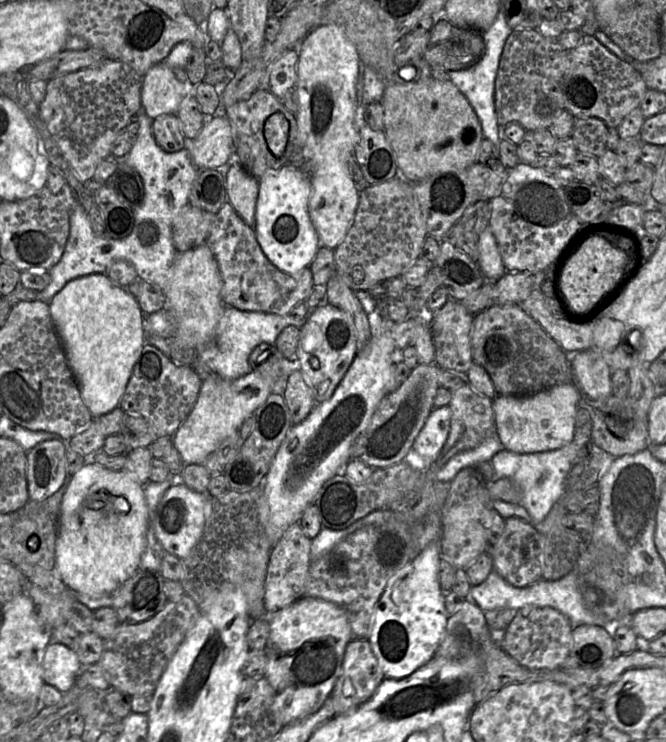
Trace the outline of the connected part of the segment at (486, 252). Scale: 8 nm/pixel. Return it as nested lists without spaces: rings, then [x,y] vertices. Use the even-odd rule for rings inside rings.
[[[488,227],[478,238],[479,258],[477,264],[486,280],[496,281],[508,271],[503,263],[496,239]]]

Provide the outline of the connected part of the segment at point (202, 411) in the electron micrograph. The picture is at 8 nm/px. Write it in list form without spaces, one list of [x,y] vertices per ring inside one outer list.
[[[256,371],[236,379],[208,376],[202,379],[197,400],[178,430],[171,437],[181,460],[187,464],[203,464],[204,460],[230,435],[236,433],[243,421],[253,415],[272,393],[269,383]]]

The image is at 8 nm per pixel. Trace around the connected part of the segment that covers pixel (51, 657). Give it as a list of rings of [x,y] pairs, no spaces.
[[[51,642],[43,658],[43,680],[62,693],[69,691],[76,683],[82,664],[76,652],[69,647]]]

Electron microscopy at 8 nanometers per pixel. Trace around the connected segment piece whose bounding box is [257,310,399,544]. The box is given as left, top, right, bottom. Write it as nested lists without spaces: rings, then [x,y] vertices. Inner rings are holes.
[[[377,310],[368,315],[368,320],[371,329],[369,341],[358,350],[331,398],[315,405],[301,423],[292,425],[261,484],[261,496],[257,506],[258,518],[272,544],[276,544],[291,525],[299,522],[305,510],[313,504],[324,483],[342,472],[343,467],[350,460],[355,440],[369,425],[377,406],[397,387],[392,364],[392,355],[396,347],[390,330],[391,324],[399,322],[384,319]]]

